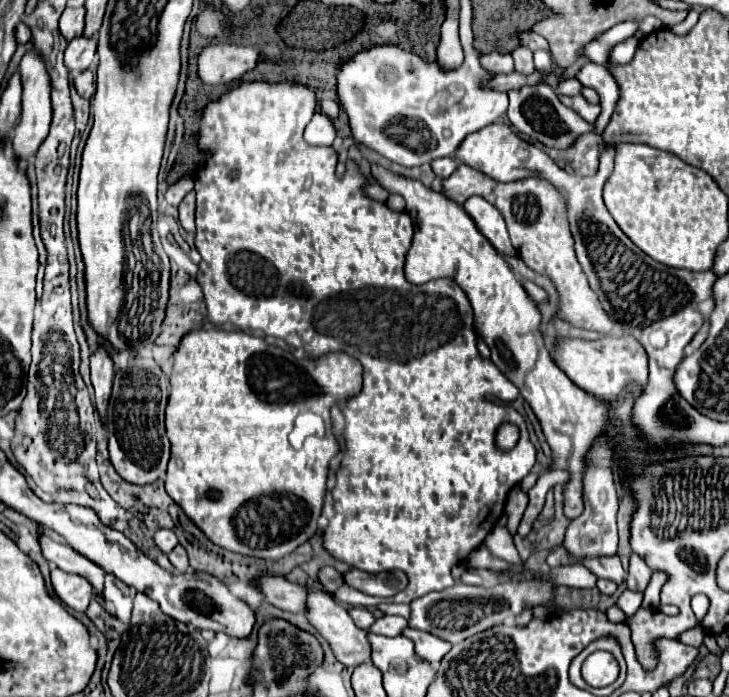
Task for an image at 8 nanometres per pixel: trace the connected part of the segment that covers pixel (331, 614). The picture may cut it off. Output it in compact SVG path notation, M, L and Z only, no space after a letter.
M308 588L308 602L306 602L306 616L310 620L310 624L330 642L338 662L342 662L344 666L358 666L366 660L370 660L370 642L368 642L368 632L358 628L354 624L354 620L350 620L350 614L344 606L340 606L338 602L332 600L330 594L322 592L322 590L312 590Z

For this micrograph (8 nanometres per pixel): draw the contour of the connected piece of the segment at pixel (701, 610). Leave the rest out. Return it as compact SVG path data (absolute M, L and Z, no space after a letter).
M696 594L691 600L691 607L694 613L698 613L698 621L700 622L706 615L709 608L709 599L704 594Z

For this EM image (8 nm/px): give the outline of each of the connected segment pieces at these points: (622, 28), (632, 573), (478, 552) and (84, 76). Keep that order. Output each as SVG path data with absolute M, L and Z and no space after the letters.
M636 20L620 22L620 24L616 24L614 28L606 30L604 34L600 34L600 36L598 36L596 40L592 40L590 44L586 44L586 48L582 48L580 56L586 58L586 60L590 60L592 64L604 64L606 58L608 58L608 54L610 54L610 50L612 50L618 42L626 40L628 36L632 36L636 30L638 30L638 22L636 22Z
M632 554L630 556L630 568L628 568L628 578L626 578L626 584L630 590L638 590L638 592L644 592L644 588L648 586L648 580L650 580L650 574L652 570L648 568L648 564L638 556L638 554Z
M481 544L468 556L468 566L470 568L502 568L502 570L510 568L510 564L506 560L492 556L485 544Z
M86 70L86 72L78 74L78 76L74 78L74 86L76 86L76 90L78 90L78 94L80 94L80 96L84 96L84 98L88 98L88 100L90 100L90 98L94 96L94 92L96 92L92 70Z

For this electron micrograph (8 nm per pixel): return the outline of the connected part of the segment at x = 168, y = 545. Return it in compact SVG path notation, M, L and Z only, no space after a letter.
M158 530L158 532L154 534L154 542L156 542L156 546L158 546L164 554L168 554L168 552L178 544L176 534L174 534L172 530Z

